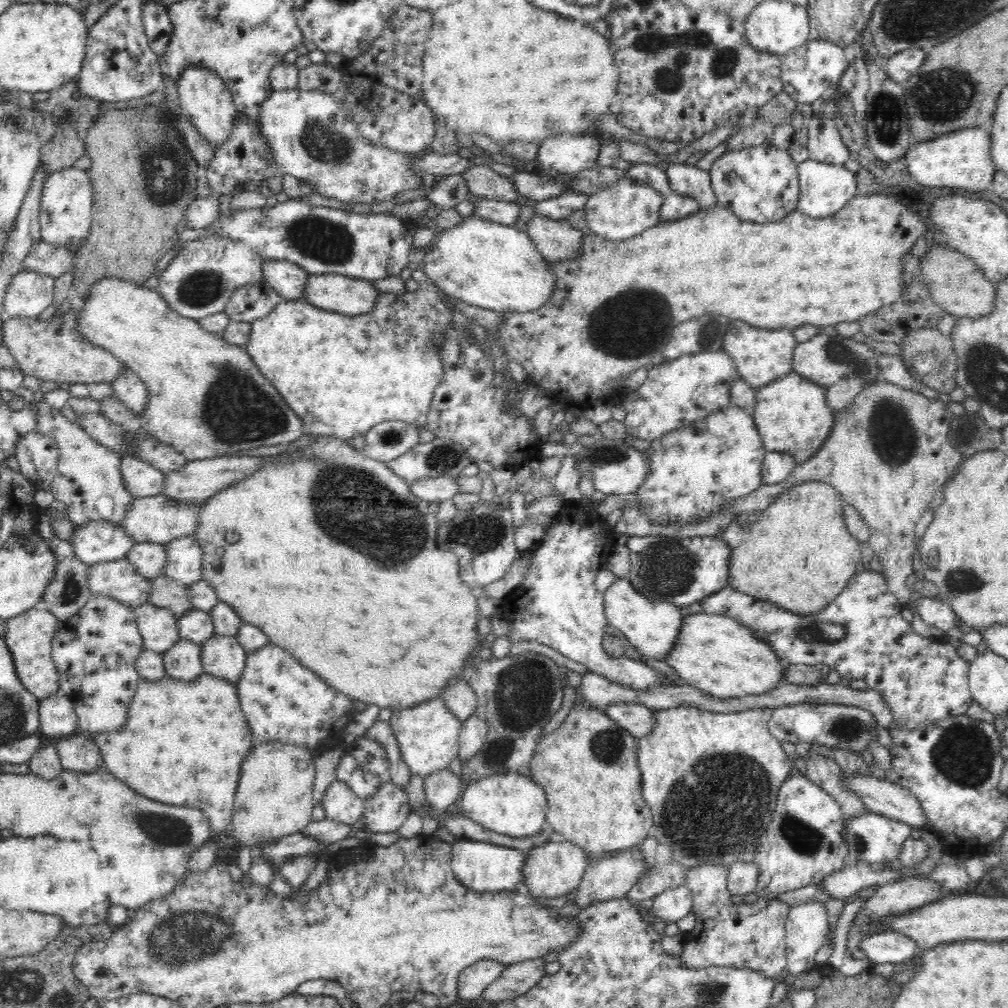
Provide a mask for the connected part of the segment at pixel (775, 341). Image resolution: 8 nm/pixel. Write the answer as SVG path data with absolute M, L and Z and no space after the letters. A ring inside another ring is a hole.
M740 320L730 322L723 342L721 350L732 357L739 378L755 388L766 386L777 378L791 373L793 355L799 344L793 335L793 329L756 328Z

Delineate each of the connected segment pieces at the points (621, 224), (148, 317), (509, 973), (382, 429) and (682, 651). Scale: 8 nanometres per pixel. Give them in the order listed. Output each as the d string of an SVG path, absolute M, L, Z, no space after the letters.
M621 178L614 184L589 195L584 208L589 231L610 241L634 238L644 230L657 226L660 221L660 206L665 195L650 185Z
M104 278L92 286L82 310L75 314L77 331L92 346L114 354L133 370L148 389L148 404L140 416L141 430L175 448L189 460L220 457L240 450L287 444L304 434L300 417L268 382L243 345L230 345L222 334L208 332L199 321L178 314L155 289Z
M534 958L507 965L496 981L484 988L482 996L494 1004L500 1001L512 1001L517 996L526 994L547 976L544 971L546 963L543 959Z
M402 420L380 422L364 435L362 449L366 456L386 463L412 450L420 429Z
M704 612L689 614L683 618L675 643L663 661L672 667L684 685L693 686L702 693L720 699L736 699L776 690L783 684L787 664L780 660L768 643L755 636L747 626L740 624L736 618Z

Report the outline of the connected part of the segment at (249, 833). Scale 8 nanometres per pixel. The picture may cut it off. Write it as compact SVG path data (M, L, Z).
M258 742L244 758L235 792L234 814L229 827L240 847L258 846L266 841L302 832L312 818L316 778L315 754L304 747L280 742Z

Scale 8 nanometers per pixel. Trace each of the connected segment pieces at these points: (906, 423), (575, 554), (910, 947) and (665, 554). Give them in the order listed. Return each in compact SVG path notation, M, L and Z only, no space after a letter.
M876 380L862 389L852 405L840 412L835 412L835 424L824 444L806 462L796 466L786 480L773 485L763 484L755 493L737 498L726 510L716 513L731 512L736 516L747 513L754 516L763 508L770 506L773 498L778 494L791 489L791 486L812 481L832 485L841 498L860 513L863 521L868 525L870 553L875 553L880 559L889 591L906 605L910 602L910 594L912 594L910 586L906 585L906 580L913 573L914 527L929 507L928 503L957 472L959 463L965 459L964 455L948 440L954 417L948 405L938 398L928 399L922 393L906 390L885 380L882 382Z
M586 510L584 516L574 518L574 520L566 520L566 518L558 520L557 513L552 517L548 527L543 530L543 539L532 549L530 566L522 582L516 586L511 596L503 597L499 601L500 617L513 628L510 629L507 636L509 636L511 644L518 644L524 640L546 644L566 658L585 664L589 672L600 674L622 686L630 686L635 690L646 690L660 685L668 686L663 681L662 674L646 663L624 657L614 659L604 650L603 635L608 623L605 617L603 592L596 590L594 580L596 580L596 574L606 566L606 559L616 544L618 534L607 523L592 522L590 512L594 512L594 510Z
M893 930L868 935L861 940L860 950L872 964L901 963L913 958L920 951L919 946L907 936Z
M646 535L630 536L625 544L629 550L630 566L627 575L636 592L643 594L648 600L670 602L683 607L694 602L702 602L709 594L718 593L729 583L729 564L731 548L718 536L700 536L678 538L678 536Z

